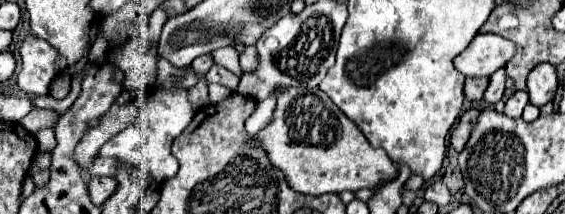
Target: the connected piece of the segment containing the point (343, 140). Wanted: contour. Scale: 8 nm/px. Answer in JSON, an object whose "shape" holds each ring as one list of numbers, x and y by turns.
{"shape":[[305,86,287,88,285,92,277,94,277,108,273,122,257,134,257,144,265,148,271,158,271,164,279,168,293,190,309,196,321,196,329,192,343,192,343,190,361,190,361,188,377,188,383,182,397,178,397,166,383,150,375,150,367,144,367,138,357,130,357,126,331,102,331,98,321,92,319,88,311,90]]}

